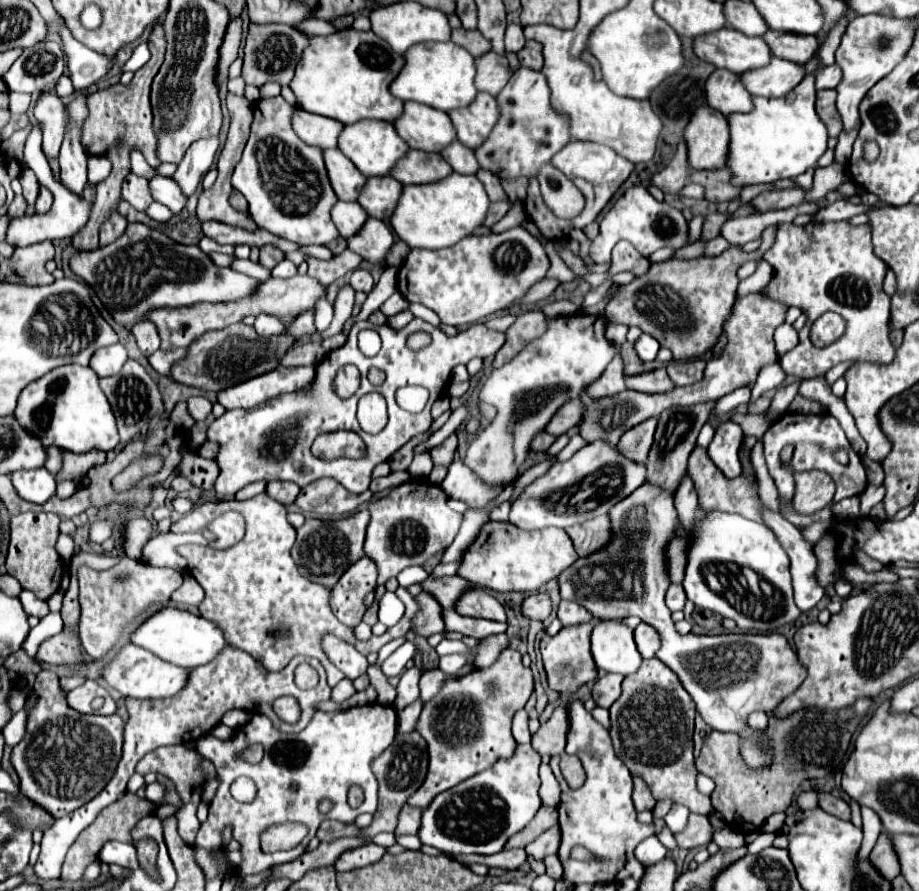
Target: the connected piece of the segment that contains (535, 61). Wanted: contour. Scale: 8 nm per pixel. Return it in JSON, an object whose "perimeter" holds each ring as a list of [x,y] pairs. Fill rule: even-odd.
{"perimeter":[[[527,40],[523,46],[523,52],[519,52],[519,64],[527,66],[531,70],[541,70],[543,66],[543,54],[541,54],[541,44]]]}

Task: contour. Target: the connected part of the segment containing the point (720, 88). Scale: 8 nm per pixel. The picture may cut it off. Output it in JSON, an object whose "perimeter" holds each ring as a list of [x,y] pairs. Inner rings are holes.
{"perimeter":[[[715,70],[707,84],[707,102],[721,114],[729,116],[733,112],[751,112],[753,110],[753,98],[743,86],[741,78],[737,74],[731,74],[729,70]]]}

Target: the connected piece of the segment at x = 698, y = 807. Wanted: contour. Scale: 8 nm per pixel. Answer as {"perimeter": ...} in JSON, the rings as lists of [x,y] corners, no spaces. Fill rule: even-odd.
{"perimeter":[[[649,658],[643,660],[635,674],[623,680],[623,694],[611,706],[609,732],[615,754],[633,776],[639,776],[649,786],[655,800],[683,804],[693,814],[711,814],[713,808],[709,796],[699,794],[695,786],[697,768],[693,762],[693,718],[695,702],[683,688],[677,674],[659,658]]]}

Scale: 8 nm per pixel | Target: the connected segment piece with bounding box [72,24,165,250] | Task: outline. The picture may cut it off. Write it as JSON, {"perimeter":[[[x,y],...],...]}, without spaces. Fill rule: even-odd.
{"perimeter":[[[161,24],[153,26],[153,32],[149,36],[149,50],[151,50],[151,60],[135,72],[135,78],[129,86],[117,84],[117,86],[95,90],[93,94],[87,96],[89,114],[87,114],[87,122],[83,122],[81,142],[87,150],[87,154],[107,156],[113,164],[113,172],[109,174],[107,180],[103,180],[95,188],[97,194],[95,194],[95,208],[91,210],[91,218],[89,218],[85,230],[81,230],[79,234],[75,234],[72,238],[75,250],[93,250],[95,246],[99,246],[99,230],[101,230],[103,222],[107,222],[107,218],[111,218],[111,214],[117,210],[119,202],[123,200],[121,186],[123,186],[123,180],[127,178],[127,174],[131,172],[129,148],[137,146],[139,150],[145,150],[147,156],[155,156],[157,138],[155,138],[155,130],[153,130],[153,114],[151,114],[149,92],[151,92],[151,82],[153,82],[159,66],[163,64],[163,56],[165,56],[165,36],[163,36]],[[117,138],[123,138],[123,140],[117,144]]]}

